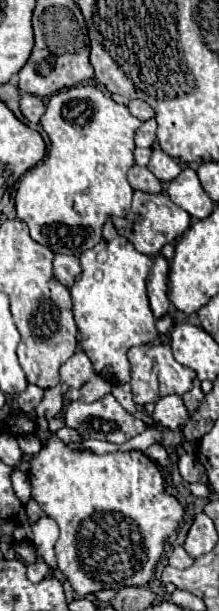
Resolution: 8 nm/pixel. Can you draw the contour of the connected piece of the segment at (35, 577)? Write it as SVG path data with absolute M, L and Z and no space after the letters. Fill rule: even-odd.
M38 557L38 561L36 561L36 563L28 565L28 579L30 579L30 581L34 581L34 583L36 583L36 581L40 583L40 581L48 575L48 571L50 571L50 569L48 569L48 565L44 563L44 559L42 559L42 557Z

